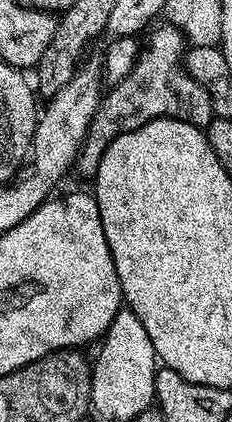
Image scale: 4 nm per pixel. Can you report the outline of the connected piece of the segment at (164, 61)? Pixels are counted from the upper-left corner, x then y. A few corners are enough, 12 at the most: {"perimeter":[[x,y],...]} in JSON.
{"perimeter":[[154,25],[129,75],[101,99],[79,170],[151,120],[204,128],[207,92],[184,68],[185,35]]}

